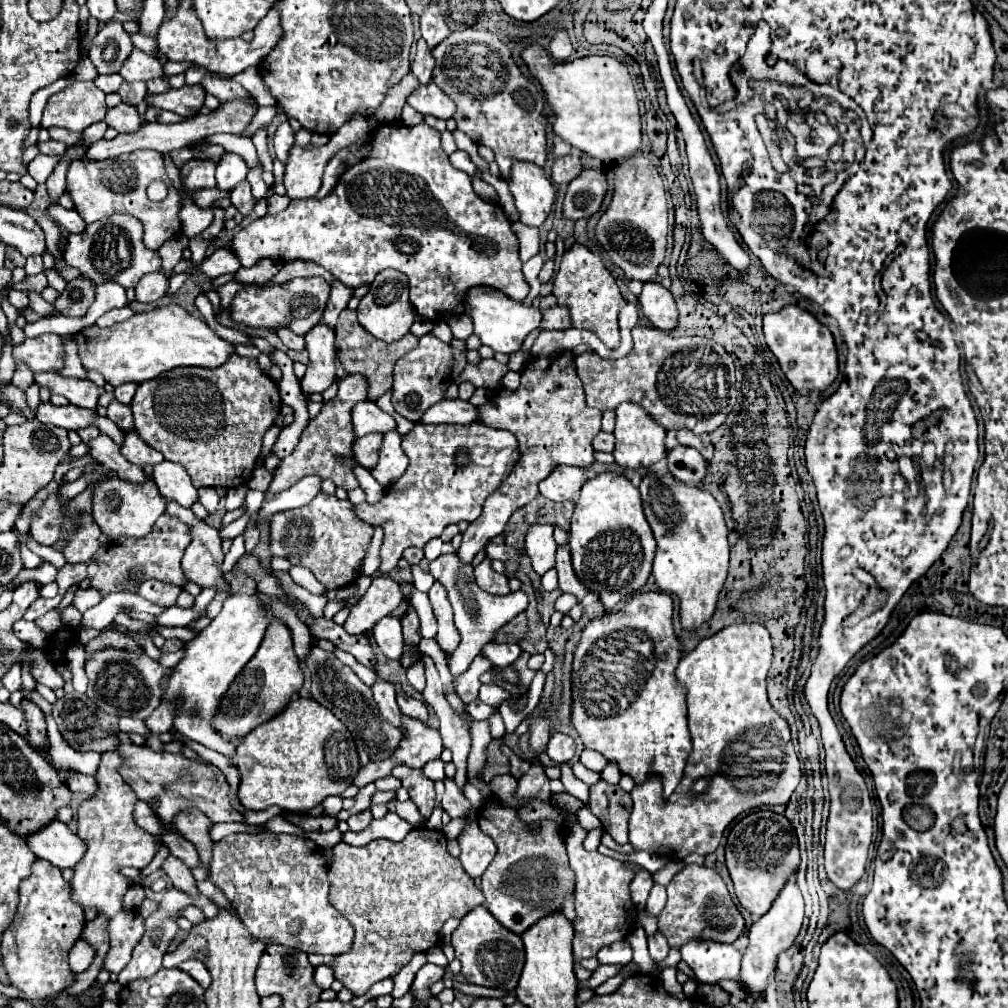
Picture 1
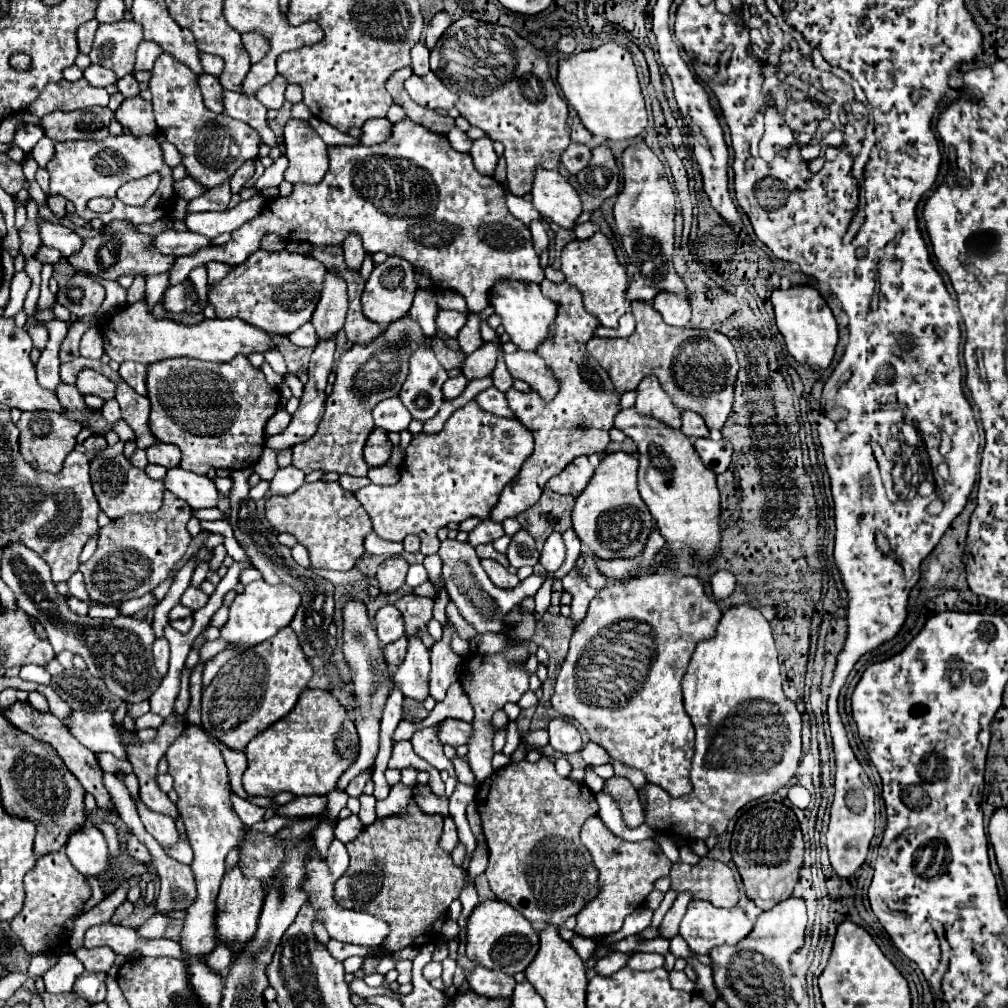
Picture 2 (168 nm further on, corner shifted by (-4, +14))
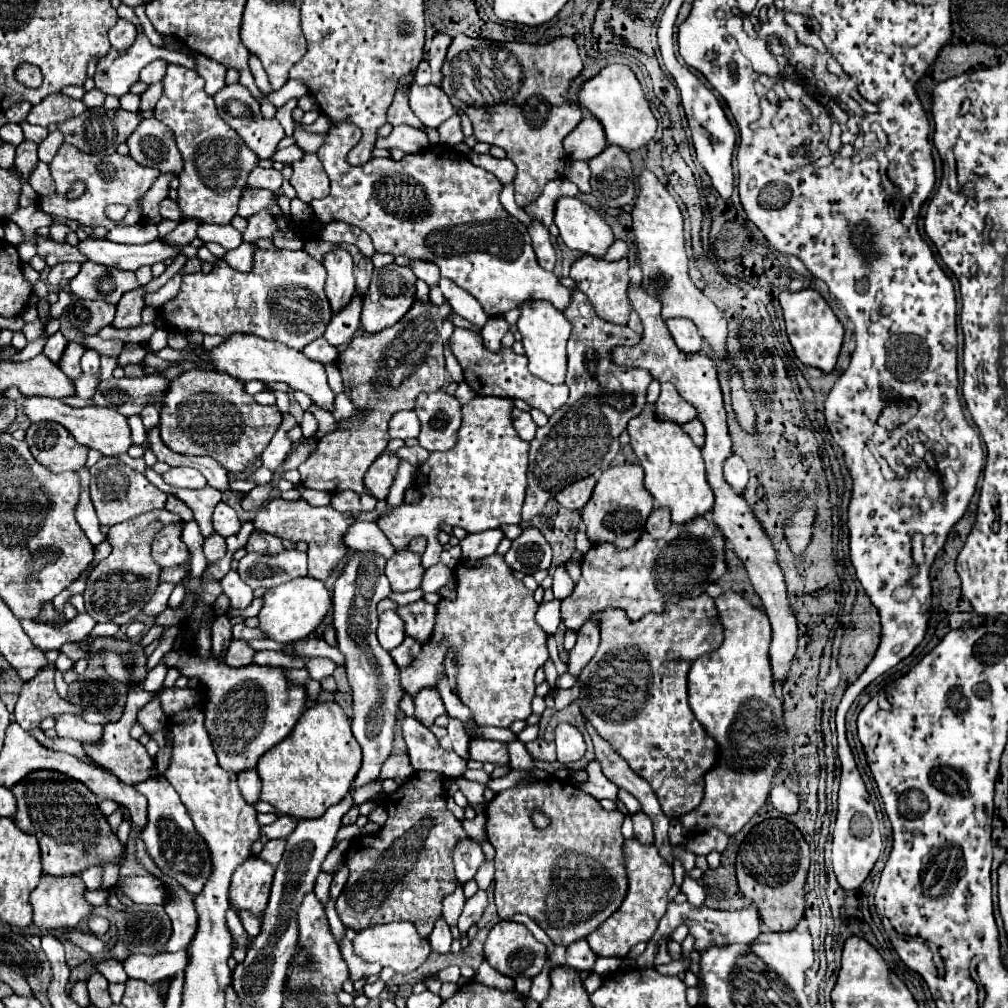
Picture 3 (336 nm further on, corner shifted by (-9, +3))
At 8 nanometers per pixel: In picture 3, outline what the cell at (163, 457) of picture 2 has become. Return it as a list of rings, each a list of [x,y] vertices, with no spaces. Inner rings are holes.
[[[171,467],[167,473],[163,473],[163,481],[171,487],[187,487],[187,489],[203,489],[207,485],[207,479],[189,467]]]

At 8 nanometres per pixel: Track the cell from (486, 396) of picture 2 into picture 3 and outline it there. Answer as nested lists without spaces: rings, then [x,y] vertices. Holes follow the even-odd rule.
[[[513,409],[511,415],[513,415],[513,425],[515,425],[519,437],[525,439],[525,441],[531,441],[533,435],[535,435],[535,429],[537,429],[531,415],[527,411],[519,411],[519,409]]]

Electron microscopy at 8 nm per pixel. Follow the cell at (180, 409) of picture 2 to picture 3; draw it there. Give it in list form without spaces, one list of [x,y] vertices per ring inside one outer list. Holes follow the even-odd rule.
[[[191,369],[171,379],[159,417],[161,439],[171,451],[213,457],[229,473],[245,471],[265,451],[281,423],[279,409],[257,403],[239,379],[205,369]]]

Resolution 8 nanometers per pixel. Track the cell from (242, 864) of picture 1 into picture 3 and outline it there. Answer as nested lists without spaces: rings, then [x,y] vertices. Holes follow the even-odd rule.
[[[409,921],[399,923],[385,923],[385,925],[371,925],[355,933],[353,937],[353,951],[363,961],[375,961],[383,967],[393,967],[397,973],[409,973],[417,969],[431,953],[431,945],[427,939],[417,935],[417,929]]]

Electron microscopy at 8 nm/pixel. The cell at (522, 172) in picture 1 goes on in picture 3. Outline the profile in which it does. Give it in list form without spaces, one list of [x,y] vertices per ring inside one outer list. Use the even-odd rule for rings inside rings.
[[[559,197],[555,201],[555,225],[569,249],[577,249],[593,257],[603,257],[607,247],[615,241],[611,227],[603,217],[577,197]]]

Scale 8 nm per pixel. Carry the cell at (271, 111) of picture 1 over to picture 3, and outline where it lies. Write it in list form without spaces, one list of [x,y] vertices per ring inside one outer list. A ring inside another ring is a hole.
[[[169,63],[161,83],[163,95],[153,109],[153,117],[173,129],[177,147],[185,159],[185,167],[179,175],[181,213],[183,217],[195,217],[201,223],[225,225],[237,213],[241,189],[261,159],[249,151],[243,139],[219,117],[217,107],[203,89],[203,79],[193,69]]]

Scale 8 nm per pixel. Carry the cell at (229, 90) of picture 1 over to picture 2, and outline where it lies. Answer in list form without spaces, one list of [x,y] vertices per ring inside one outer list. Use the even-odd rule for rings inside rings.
[[[202,54],[202,64],[204,64],[204,70],[210,72],[212,76],[220,76],[222,68],[224,68],[224,60],[220,60],[218,56],[210,56],[210,54]]]

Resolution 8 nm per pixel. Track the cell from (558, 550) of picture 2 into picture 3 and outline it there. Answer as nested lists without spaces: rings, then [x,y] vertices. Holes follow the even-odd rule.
[[[557,565],[553,573],[553,593],[557,599],[565,599],[573,593],[573,581],[565,569],[565,565]]]

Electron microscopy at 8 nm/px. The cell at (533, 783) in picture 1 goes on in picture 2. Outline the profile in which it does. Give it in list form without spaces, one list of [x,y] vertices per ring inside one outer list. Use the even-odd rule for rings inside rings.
[[[542,756],[536,764],[528,760],[510,762],[506,768],[494,772],[488,786],[478,788],[476,808],[480,812],[490,852],[486,878],[498,900],[508,902],[530,922],[562,926],[570,916],[576,916],[600,894],[598,870],[588,848],[580,842],[582,824],[590,816],[598,814],[594,792],[586,784],[576,784],[570,778],[558,776],[554,764],[546,756]]]

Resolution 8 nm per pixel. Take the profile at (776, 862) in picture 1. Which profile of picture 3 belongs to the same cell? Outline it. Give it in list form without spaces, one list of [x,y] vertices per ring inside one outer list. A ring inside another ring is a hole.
[[[785,817],[765,819],[743,839],[737,853],[737,881],[745,897],[759,909],[769,931],[791,931],[805,911],[805,879],[809,871],[809,845],[801,831]]]

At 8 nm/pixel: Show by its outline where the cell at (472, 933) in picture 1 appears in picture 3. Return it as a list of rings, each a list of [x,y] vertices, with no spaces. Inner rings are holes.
[[[499,921],[491,927],[485,947],[483,947],[483,955],[485,961],[497,969],[499,973],[517,979],[517,977],[535,977],[541,973],[541,969],[545,967],[545,959],[547,959],[547,947],[543,943],[539,943],[531,931],[515,921]]]

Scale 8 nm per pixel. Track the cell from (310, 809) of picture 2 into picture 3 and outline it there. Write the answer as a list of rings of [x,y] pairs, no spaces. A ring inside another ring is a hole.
[[[279,817],[275,823],[271,823],[271,825],[265,825],[265,827],[261,827],[263,829],[263,833],[269,837],[269,839],[285,839],[295,827],[297,827],[297,823],[299,823],[299,819],[293,819],[293,817]]]

